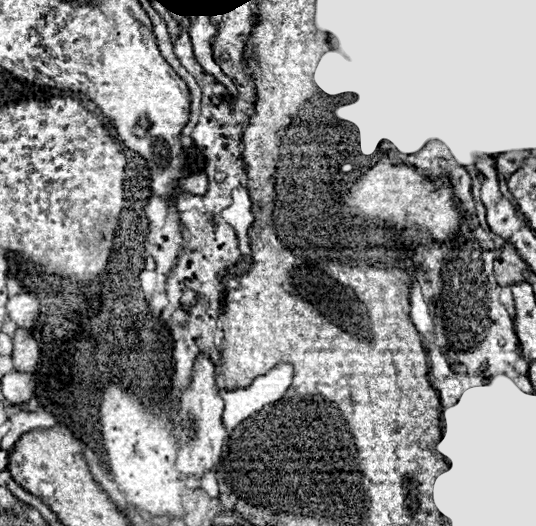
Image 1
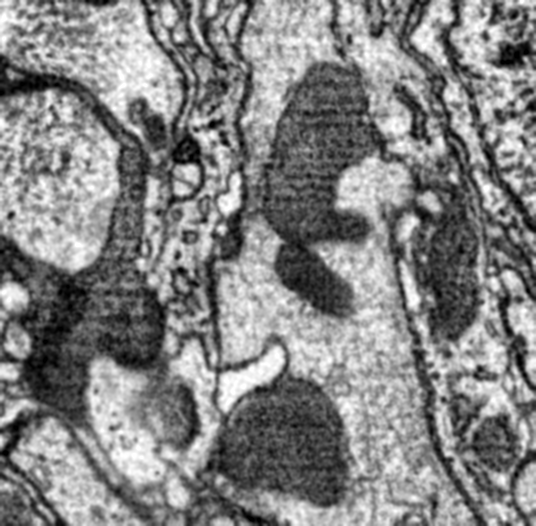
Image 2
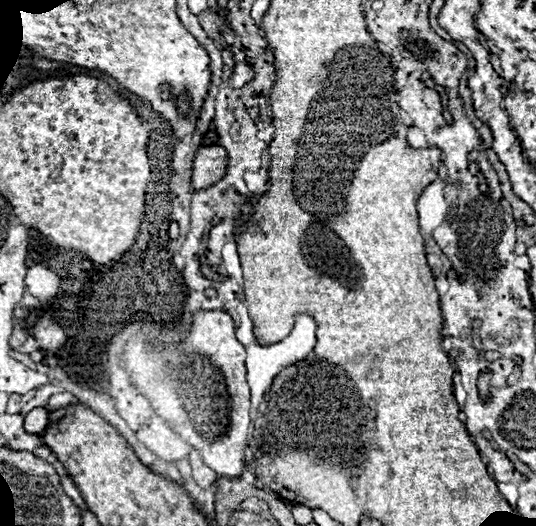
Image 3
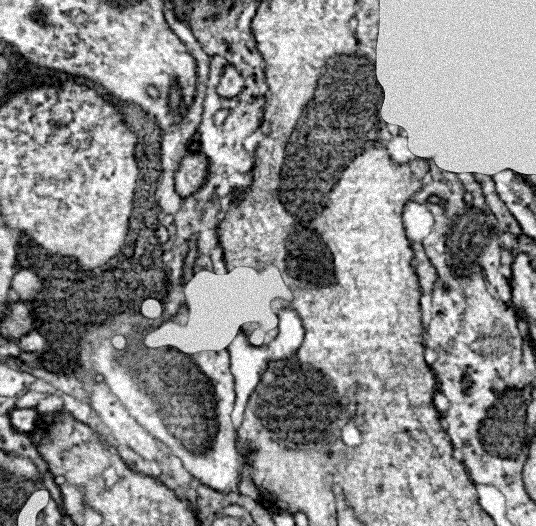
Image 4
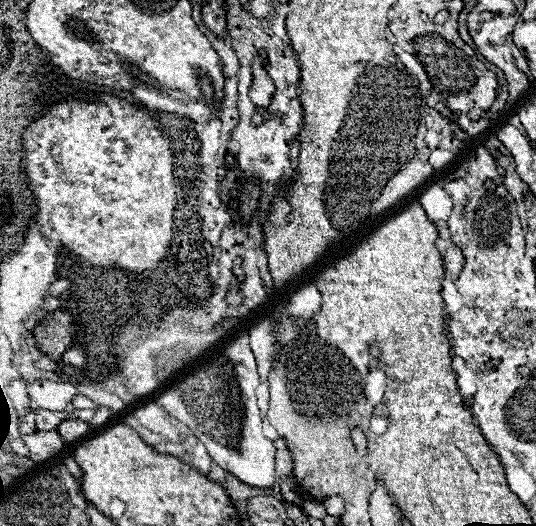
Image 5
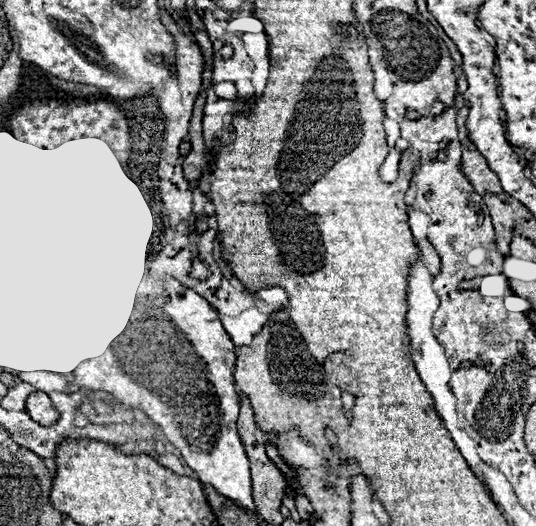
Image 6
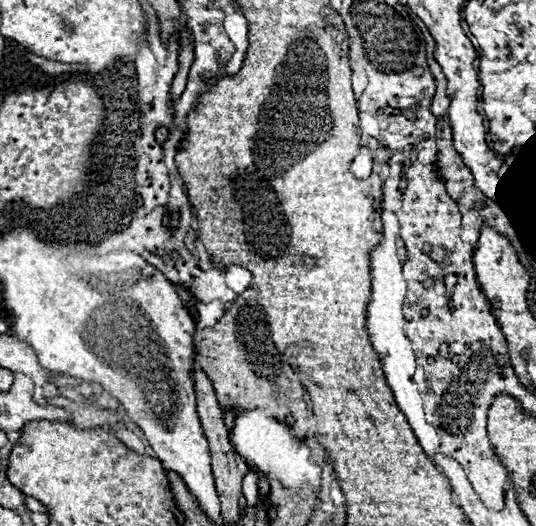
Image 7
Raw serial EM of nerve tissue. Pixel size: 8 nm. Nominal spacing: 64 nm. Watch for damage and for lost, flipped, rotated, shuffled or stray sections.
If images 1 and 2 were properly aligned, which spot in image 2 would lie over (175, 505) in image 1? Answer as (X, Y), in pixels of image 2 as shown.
(167, 493)

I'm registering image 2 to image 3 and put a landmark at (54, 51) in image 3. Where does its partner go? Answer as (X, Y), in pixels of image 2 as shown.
(25, 66)

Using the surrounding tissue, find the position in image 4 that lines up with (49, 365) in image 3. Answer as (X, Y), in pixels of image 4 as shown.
(34, 369)

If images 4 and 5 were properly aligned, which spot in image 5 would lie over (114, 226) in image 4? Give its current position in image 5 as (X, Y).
(157, 240)

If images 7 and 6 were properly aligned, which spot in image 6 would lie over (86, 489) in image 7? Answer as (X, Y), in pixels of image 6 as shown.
(127, 509)

